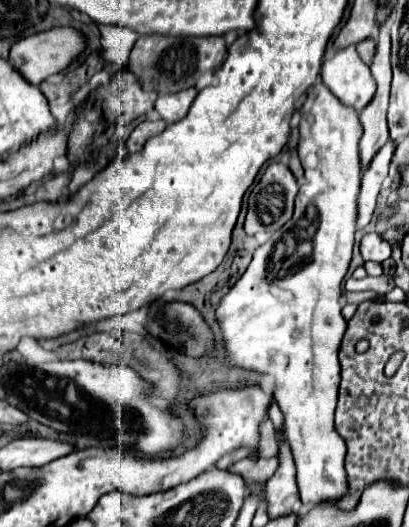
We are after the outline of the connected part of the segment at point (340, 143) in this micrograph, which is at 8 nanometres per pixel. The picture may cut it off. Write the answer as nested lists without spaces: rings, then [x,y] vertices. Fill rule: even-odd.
[[[316,84],[314,90],[316,94],[306,96],[302,106],[298,108],[298,156],[304,166],[306,182],[304,186],[300,186],[300,192],[296,196],[294,216],[286,226],[274,232],[266,244],[256,248],[250,266],[230,288],[230,292],[222,296],[216,308],[216,320],[222,328],[226,362],[234,368],[274,376],[276,402],[284,414],[284,432],[296,462],[296,478],[304,504],[324,504],[324,500],[338,500],[348,490],[344,470],[346,444],[334,428],[334,408],[340,384],[338,350],[346,332],[346,320],[340,314],[340,296],[342,280],[352,260],[356,198],[362,180],[358,158],[362,126],[358,120],[358,112],[344,106],[324,84]]]

